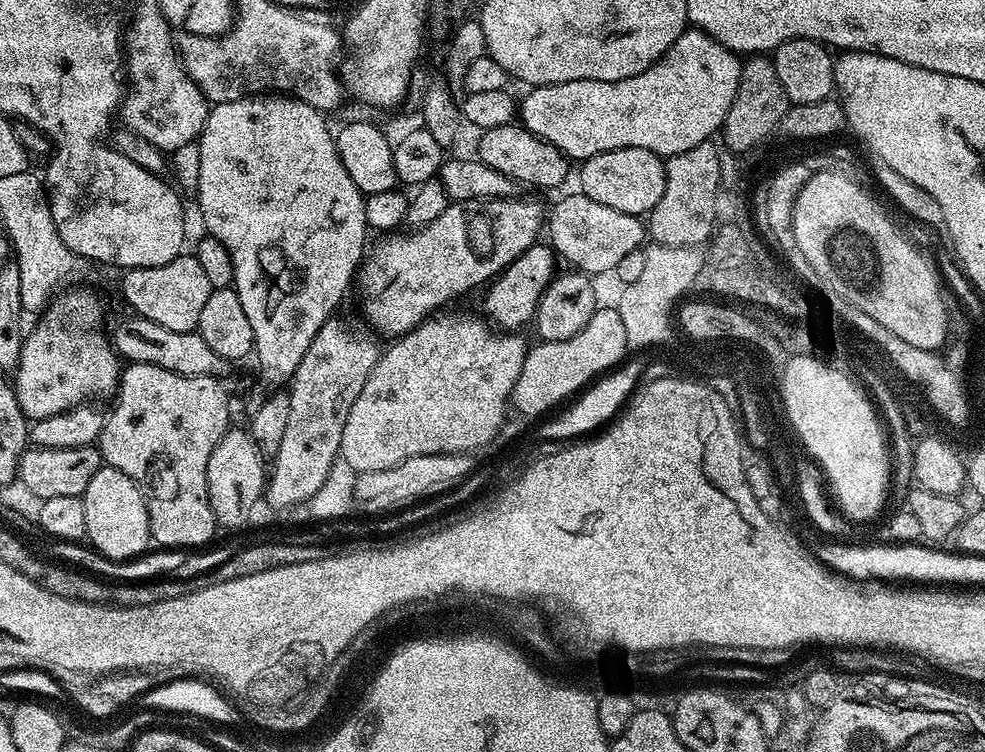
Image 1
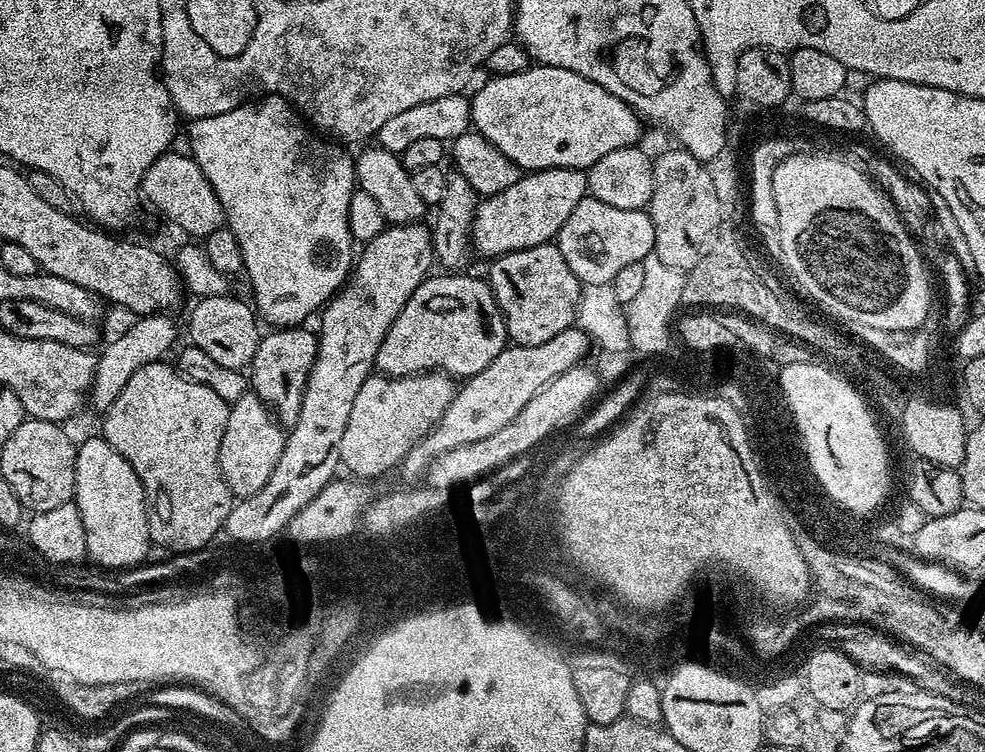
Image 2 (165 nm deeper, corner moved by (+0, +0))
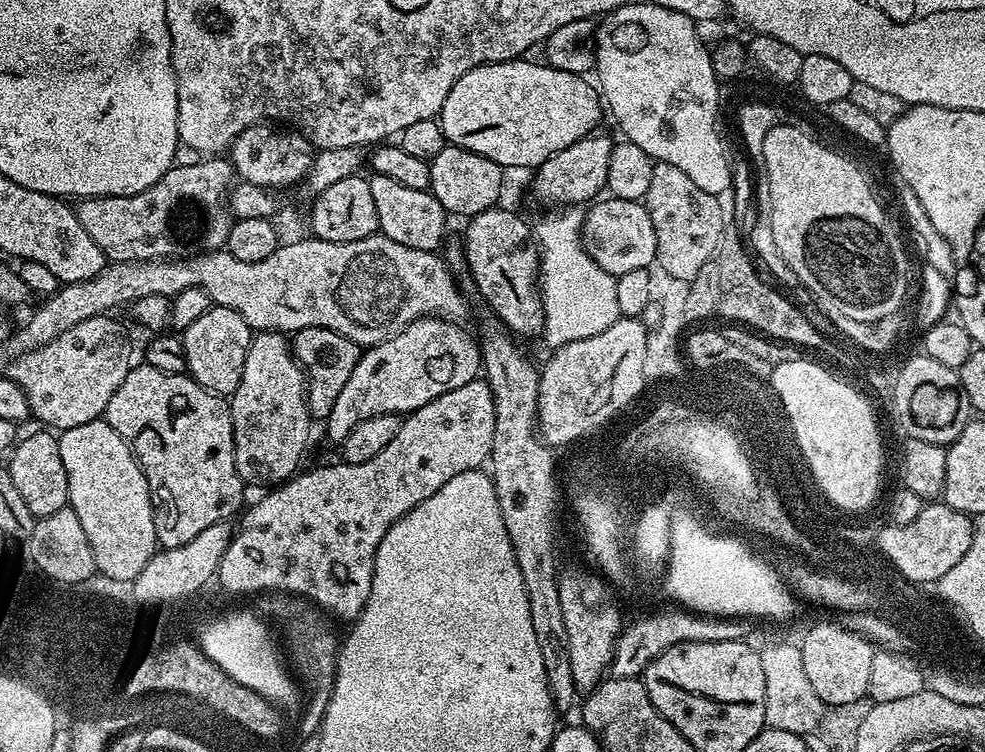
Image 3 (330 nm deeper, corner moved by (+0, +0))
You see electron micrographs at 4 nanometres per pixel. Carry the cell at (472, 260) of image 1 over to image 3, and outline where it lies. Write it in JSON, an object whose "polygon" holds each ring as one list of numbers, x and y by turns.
{"polygon":[[597,130,591,136,574,142,574,146,558,150,558,154,546,158,546,162,535,169,532,192,538,203,552,204,548,206,584,206,595,201,607,189,614,140,602,133,603,131]]}

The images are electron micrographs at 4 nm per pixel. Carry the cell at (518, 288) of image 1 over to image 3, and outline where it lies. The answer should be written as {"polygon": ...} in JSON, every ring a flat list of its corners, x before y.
{"polygon":[[423,316,388,340,365,347,358,358,358,366,354,366,354,374,346,378,346,386,342,386,326,421,333,445,343,444,354,426,370,418,403,417,426,406,426,402,477,379,482,372,480,345,477,337,473,333,471,336,464,326,455,320]]}

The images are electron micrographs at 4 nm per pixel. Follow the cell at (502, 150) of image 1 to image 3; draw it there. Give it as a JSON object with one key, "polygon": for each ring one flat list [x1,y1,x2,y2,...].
{"polygon":[[445,143,442,151,430,162,428,191,434,198,438,198,438,202,442,202,445,212,453,217,471,218,501,203,504,176,505,169,500,168,498,162,490,162,490,158,482,158,482,154,474,154,456,144]]}

